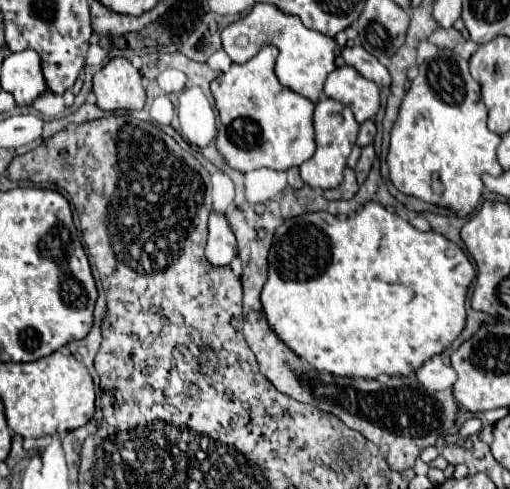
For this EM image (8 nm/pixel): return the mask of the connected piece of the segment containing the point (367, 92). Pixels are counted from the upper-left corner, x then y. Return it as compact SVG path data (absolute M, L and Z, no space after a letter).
M343 65L329 73L325 87L325 95L339 103L351 107L357 123L363 123L379 111L379 89L373 81L365 79L355 67Z

